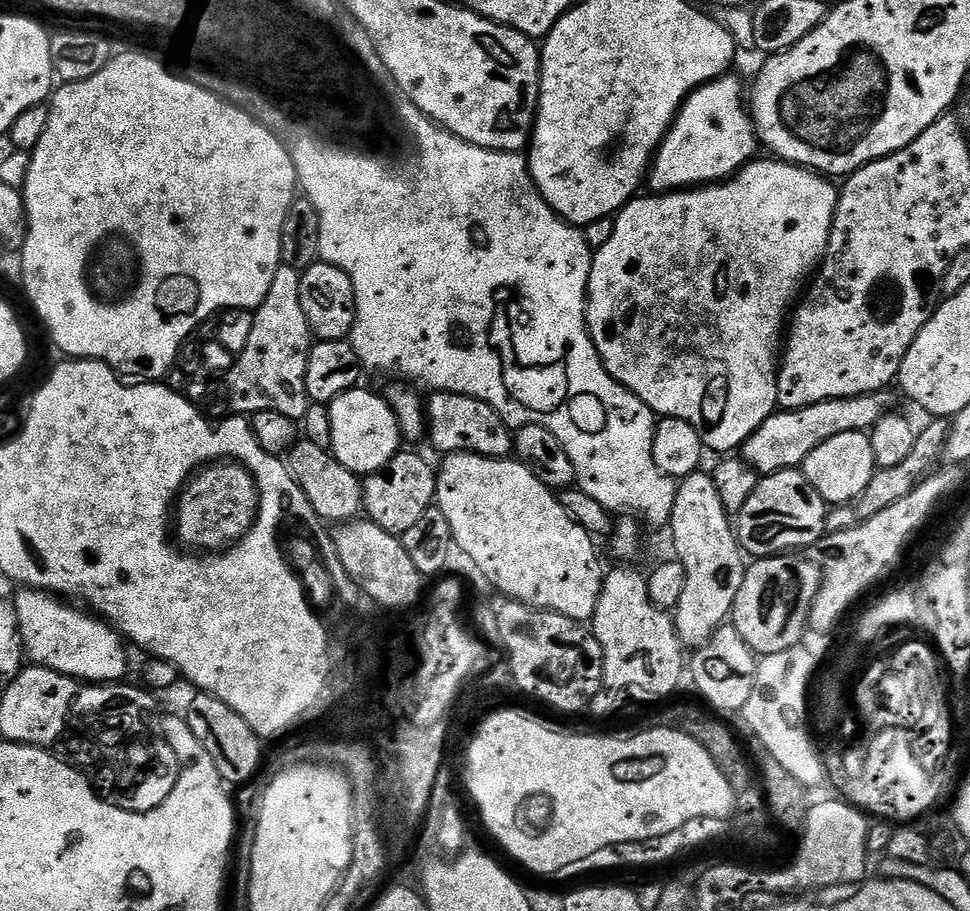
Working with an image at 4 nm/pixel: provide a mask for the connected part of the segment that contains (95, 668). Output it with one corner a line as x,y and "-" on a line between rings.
25,587
19,591
14,607
24,651
33,665
89,684
114,684
127,677
129,649
124,637
108,621
83,607
75,608
75,603
53,593

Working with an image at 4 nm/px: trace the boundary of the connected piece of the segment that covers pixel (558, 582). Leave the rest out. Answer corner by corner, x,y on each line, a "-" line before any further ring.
454,452
443,457
444,465
439,465
436,474
436,499
435,507
442,510
442,514
446,514
446,522
450,522
450,530
452,531
452,539
455,547
460,548
466,555
472,559
472,564
497,588
498,591
504,592
505,597
513,600
519,600
521,604
529,604
532,608
541,608
547,612
557,612
566,618
574,618
581,622
591,621
592,616
596,612
598,606
598,598
600,591
604,585
605,569
600,569
600,560
596,557
596,548
592,545
594,540
593,533
587,532
578,522
574,522
574,518
570,518
570,514
566,514
566,510
562,510
557,493
553,489
546,487
542,482
538,482
538,478
534,478
534,474
530,474
530,470
526,470
526,466
522,466
520,461
515,458
490,458
489,456
475,456
473,452

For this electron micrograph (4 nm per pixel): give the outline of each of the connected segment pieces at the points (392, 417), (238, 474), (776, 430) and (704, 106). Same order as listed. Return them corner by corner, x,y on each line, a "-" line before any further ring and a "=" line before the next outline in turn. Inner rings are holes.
364,386
351,388
346,394
338,394
328,405
330,430
332,431
332,455
346,466
346,470
355,472
363,478
380,472
396,457
402,448
400,423
387,399
376,392
367,392
=
235,462
209,464
184,485
174,505
175,539
185,549
200,554
225,551
252,529
259,509
260,491
256,488
256,479
244,465
=
881,390
870,396
851,396
845,400
827,400
795,410
773,412
758,431
742,446
743,459
761,474
796,470
822,442
847,432
868,432
893,407
891,391
=
725,74
718,80
711,80
691,92
685,100
653,159
650,169
653,193
691,190
723,182
729,176
735,176
757,155
758,137
746,103
746,88
740,85
738,77
732,75

